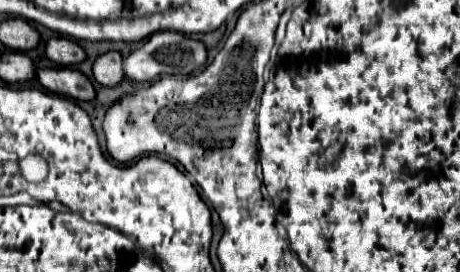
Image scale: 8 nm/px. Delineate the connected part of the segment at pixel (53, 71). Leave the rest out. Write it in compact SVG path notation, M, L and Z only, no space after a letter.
M40 68L36 70L38 82L54 94L74 100L92 100L94 88L90 80L72 68Z

